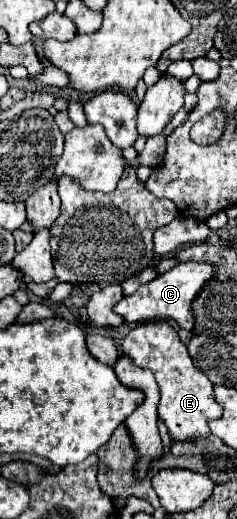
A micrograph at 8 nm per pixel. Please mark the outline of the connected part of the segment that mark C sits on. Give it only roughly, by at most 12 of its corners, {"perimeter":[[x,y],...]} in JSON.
{"perimeter":[[181,262],[123,296],[131,324],[175,320],[195,328],[193,298],[217,276],[209,262]]}

